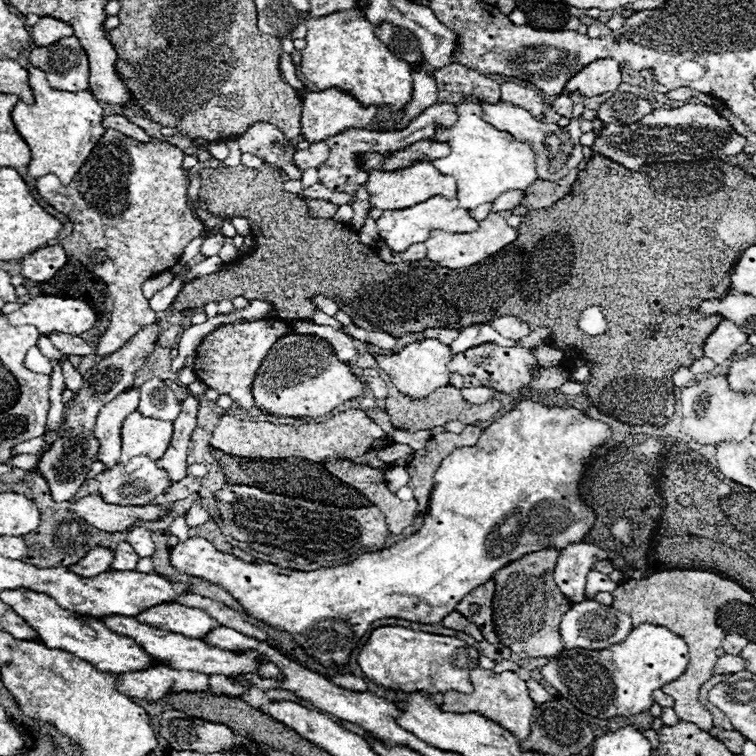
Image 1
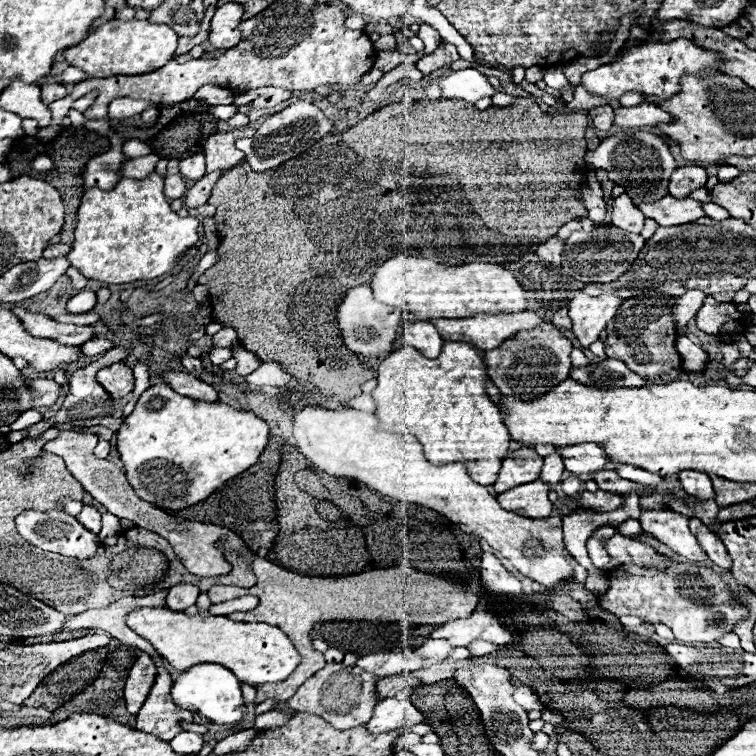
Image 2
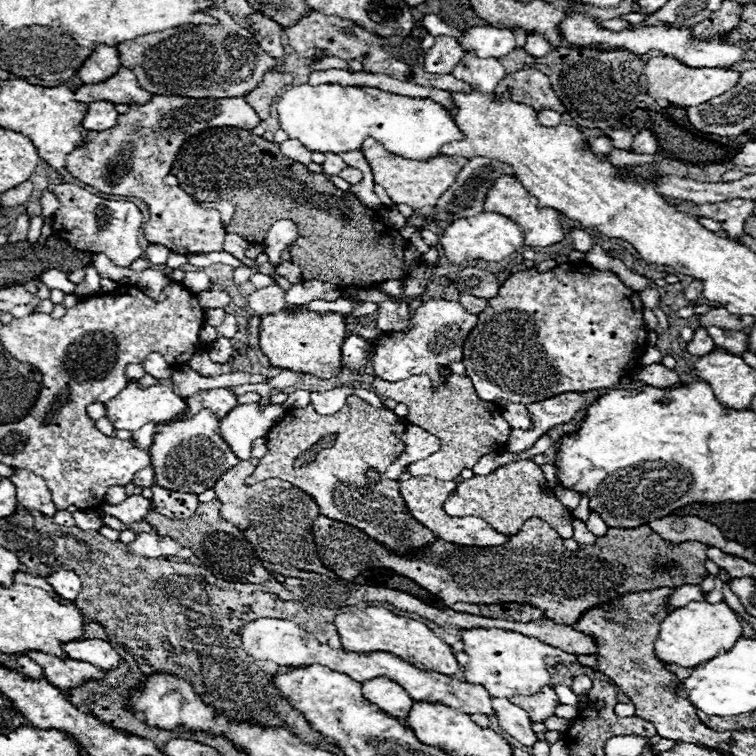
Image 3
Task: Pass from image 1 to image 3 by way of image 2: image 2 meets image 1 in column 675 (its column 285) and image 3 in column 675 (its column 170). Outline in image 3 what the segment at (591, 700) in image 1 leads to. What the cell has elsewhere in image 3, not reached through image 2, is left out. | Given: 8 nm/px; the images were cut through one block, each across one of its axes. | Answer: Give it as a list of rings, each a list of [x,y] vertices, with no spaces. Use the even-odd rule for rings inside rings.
[[[694,600],[684,608],[678,608],[666,616],[660,624],[658,642],[654,644],[654,652],[658,660],[664,664],[676,664],[682,668],[692,668],[702,660],[710,660],[720,650],[732,648],[732,644],[742,636],[742,626],[736,614],[728,608],[726,602],[710,604],[704,600]]]

